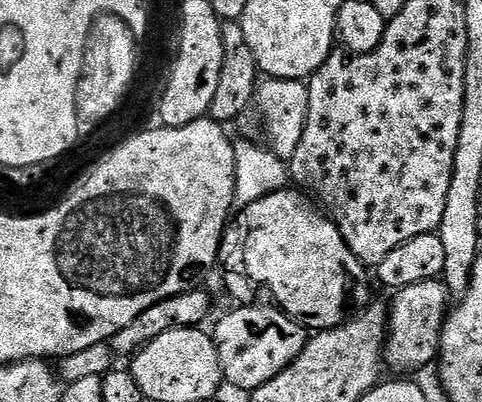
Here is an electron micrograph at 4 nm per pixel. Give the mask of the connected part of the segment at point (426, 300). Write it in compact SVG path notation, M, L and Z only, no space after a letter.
M440 278L422 280L391 295L390 321L386 326L384 357L396 370L420 370L437 361L444 320L450 313L448 286Z

